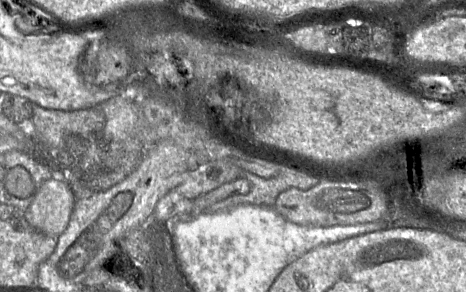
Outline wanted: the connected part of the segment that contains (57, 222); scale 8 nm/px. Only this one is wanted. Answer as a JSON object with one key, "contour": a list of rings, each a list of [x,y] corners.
{"contour":[[[50,179],[41,186],[24,218],[35,230],[58,237],[67,228],[74,205],[75,195],[70,186]]]}

